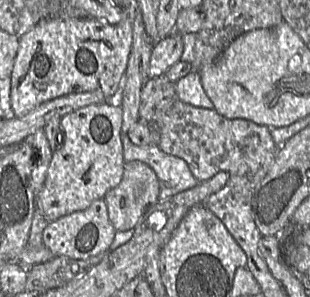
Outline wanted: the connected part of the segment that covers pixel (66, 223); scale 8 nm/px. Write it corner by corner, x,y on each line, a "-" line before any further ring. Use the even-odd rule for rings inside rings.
98,199
83,211
73,212
49,222
43,230
42,244
55,257
84,260
101,253
107,253
115,234
116,229
109,220
107,205
104,199

